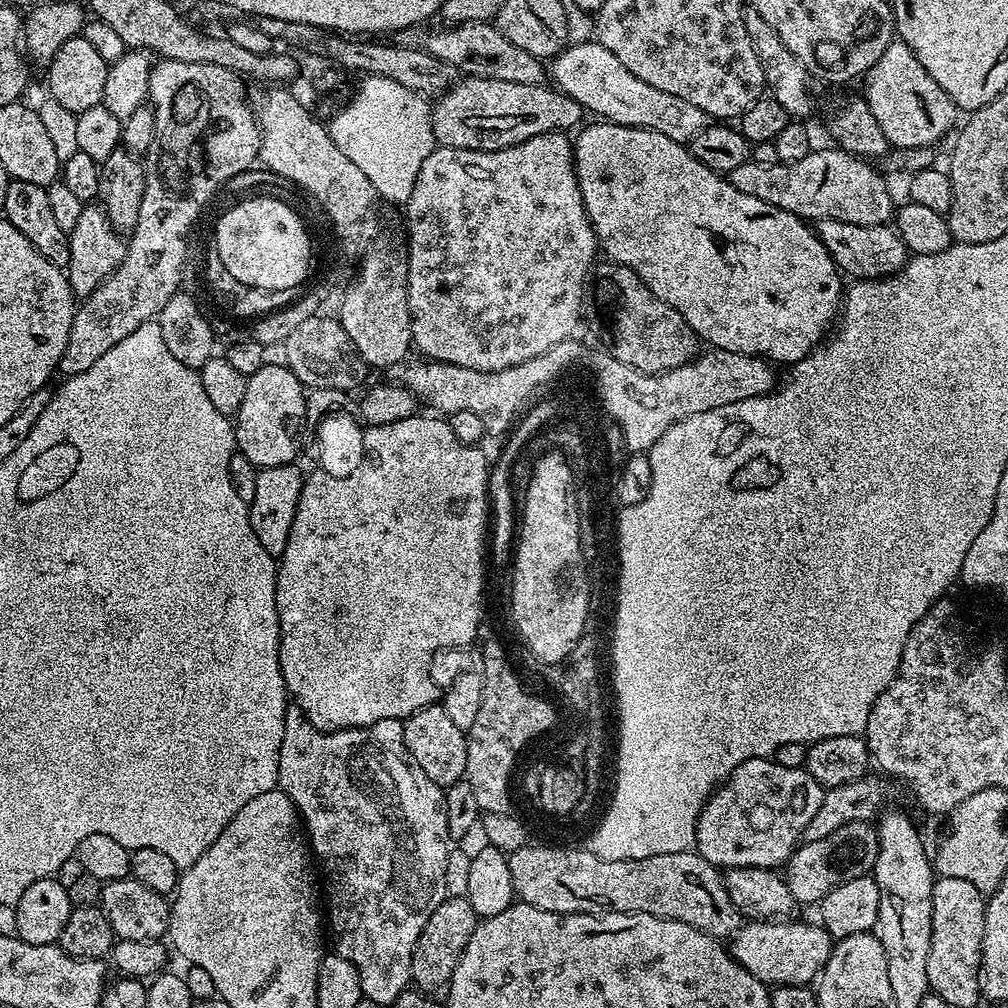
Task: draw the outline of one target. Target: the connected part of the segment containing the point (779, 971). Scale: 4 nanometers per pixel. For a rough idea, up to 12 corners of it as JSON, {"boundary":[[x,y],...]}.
{"boundary":[[744,922],[732,956],[769,986],[808,986],[833,937],[819,923]]}

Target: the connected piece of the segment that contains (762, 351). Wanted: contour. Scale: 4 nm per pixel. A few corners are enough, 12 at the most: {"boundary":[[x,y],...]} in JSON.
{"boundary":[[574,140],[596,243],[713,349],[791,366],[842,273],[685,145]]}

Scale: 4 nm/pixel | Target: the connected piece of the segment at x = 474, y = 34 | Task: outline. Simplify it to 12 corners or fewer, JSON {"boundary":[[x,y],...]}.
{"boundary":[[495,23],[448,26],[425,51],[464,76],[544,84]]}

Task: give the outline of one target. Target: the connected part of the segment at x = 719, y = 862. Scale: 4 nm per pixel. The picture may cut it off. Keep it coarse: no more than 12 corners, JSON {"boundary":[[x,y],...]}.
{"boundary":[[750,758],[704,801],[695,851],[779,869],[821,795],[803,768]]}

